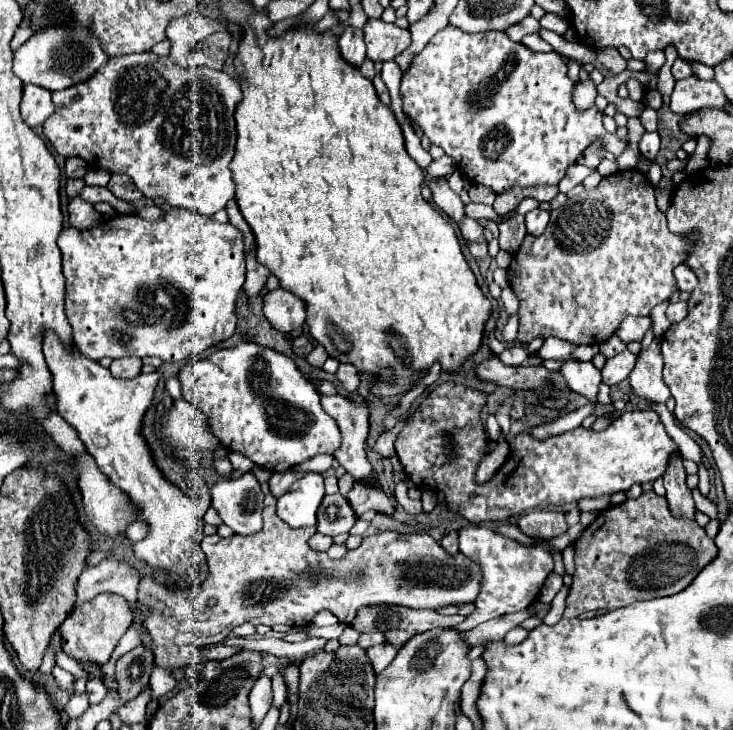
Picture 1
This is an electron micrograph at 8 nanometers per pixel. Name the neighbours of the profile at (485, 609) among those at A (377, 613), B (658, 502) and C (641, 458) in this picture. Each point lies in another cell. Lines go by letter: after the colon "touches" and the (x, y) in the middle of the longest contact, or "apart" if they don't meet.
A: touches (458, 622)
B: touches (580, 535)
C: touches (472, 523)

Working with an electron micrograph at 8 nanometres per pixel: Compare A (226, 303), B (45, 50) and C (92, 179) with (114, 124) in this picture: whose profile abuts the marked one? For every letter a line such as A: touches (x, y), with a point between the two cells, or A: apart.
A: touches (191, 209)
B: touches (82, 81)
C: touches (102, 168)

